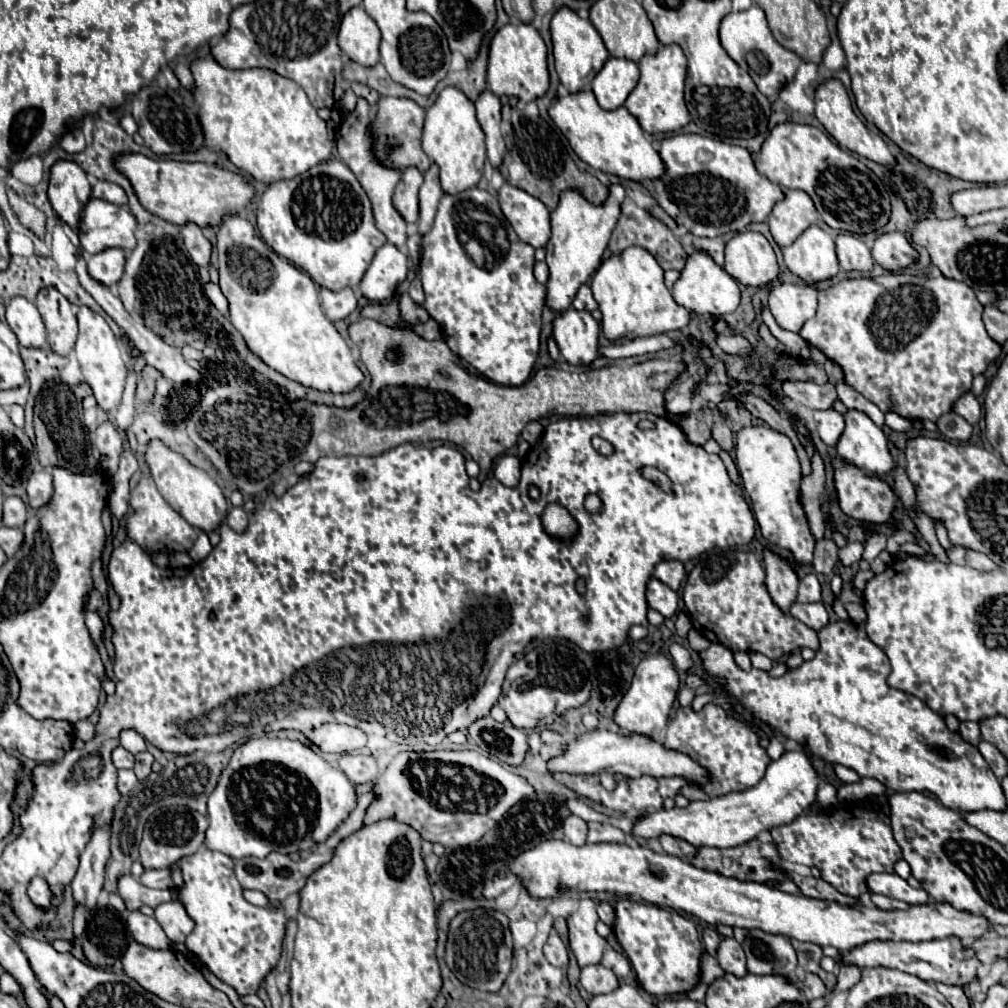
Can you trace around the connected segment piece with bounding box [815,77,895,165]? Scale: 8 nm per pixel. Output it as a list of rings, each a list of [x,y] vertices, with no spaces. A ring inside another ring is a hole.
[[[827,79],[825,83],[821,83],[815,91],[815,117],[819,119],[819,123],[825,127],[825,131],[843,147],[847,147],[849,151],[861,155],[861,157],[867,157],[871,161],[877,161],[877,163],[883,163],[883,165],[891,165],[895,161],[895,157],[891,155],[887,143],[879,137],[879,135],[873,135],[865,123],[855,115],[853,111],[853,105],[851,105],[851,99],[843,87],[843,83],[839,79]]]

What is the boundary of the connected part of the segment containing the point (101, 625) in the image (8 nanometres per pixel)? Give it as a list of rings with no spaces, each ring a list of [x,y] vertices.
[[[87,611],[87,629],[91,633],[93,645],[99,647],[103,645],[103,633],[105,633],[105,621],[101,619],[101,615],[97,611]]]

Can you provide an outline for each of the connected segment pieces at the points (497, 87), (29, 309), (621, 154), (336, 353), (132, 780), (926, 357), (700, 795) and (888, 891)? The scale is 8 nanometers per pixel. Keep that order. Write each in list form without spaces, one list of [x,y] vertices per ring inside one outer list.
[[[507,23],[503,25],[491,39],[489,45],[489,63],[487,63],[487,85],[495,95],[515,95],[519,99],[519,109],[525,103],[535,101],[537,97],[545,95],[549,87],[549,73],[547,73],[547,47],[539,35],[539,31],[531,23]]]
[[[13,297],[7,305],[7,323],[23,347],[45,347],[45,325],[35,303],[25,297]]]
[[[577,91],[565,97],[557,97],[549,107],[549,117],[567,137],[571,149],[591,167],[633,181],[657,179],[663,175],[663,161],[659,153],[655,151],[651,141],[645,139],[637,119],[625,107],[605,111],[599,107],[591,91]]]
[[[225,215],[219,223],[217,255],[219,287],[229,301],[231,323],[255,355],[287,379],[319,391],[345,393],[363,381],[349,345],[323,313],[313,279],[255,237],[245,217]]]
[[[121,769],[121,771],[119,771],[119,783],[117,783],[119,793],[125,795],[125,793],[129,793],[135,785],[137,785],[137,777],[135,777],[135,773],[133,773],[131,769]]]
[[[889,273],[889,275],[873,277],[873,279],[867,279],[867,277],[845,279],[845,281],[841,281],[835,287],[819,291],[819,311],[817,311],[817,315],[813,319],[807,319],[803,323],[799,335],[805,341],[809,341],[811,345],[815,345],[819,351],[823,351],[831,361],[839,363],[841,369],[843,369],[845,381],[853,389],[857,389],[863,397],[867,397],[871,403],[875,403],[881,411],[891,411],[893,409],[899,415],[905,415],[905,417],[911,417],[911,419],[931,419],[931,421],[937,421],[939,415],[951,411],[953,403],[971,389],[973,377],[983,373],[987,369],[987,365],[991,361],[995,361],[999,357],[999,353],[1001,353],[1001,345],[997,341],[989,339],[989,333],[985,331],[985,325],[981,321],[981,313],[983,313],[983,305],[977,301],[975,291],[969,285],[961,283],[961,281],[945,279],[945,275],[933,277],[933,279],[923,279],[923,277],[913,277],[913,275],[901,275],[901,273],[895,275],[895,273]]]
[[[687,785],[683,787],[679,794],[683,795],[690,801],[697,801],[697,800],[702,800],[702,801],[707,801],[709,799],[709,796],[701,789],[697,789],[691,785]]]
[[[873,873],[873,875],[869,875],[869,879],[865,879],[865,883],[871,893],[889,895],[889,897],[905,901],[909,905],[923,905],[929,901],[929,895],[923,889],[913,889],[897,873]]]

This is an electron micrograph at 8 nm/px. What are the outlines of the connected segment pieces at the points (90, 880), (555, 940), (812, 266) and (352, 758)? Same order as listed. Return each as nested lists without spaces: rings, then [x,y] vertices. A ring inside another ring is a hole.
[[[99,827],[93,831],[93,837],[83,851],[77,875],[71,883],[75,905],[83,905],[85,909],[93,909],[97,905],[97,897],[103,889],[103,869],[107,857],[109,857],[109,827]]]
[[[549,935],[545,947],[543,947],[543,953],[547,957],[547,961],[555,967],[565,967],[569,963],[569,955],[567,955],[567,949],[563,945],[563,941],[559,939],[559,935]]]
[[[817,225],[803,231],[791,245],[783,247],[781,251],[787,269],[809,285],[831,279],[839,271],[835,243],[831,235]]]
[[[341,755],[337,765],[341,771],[345,771],[349,781],[355,785],[371,783],[379,773],[375,759],[367,755]]]

